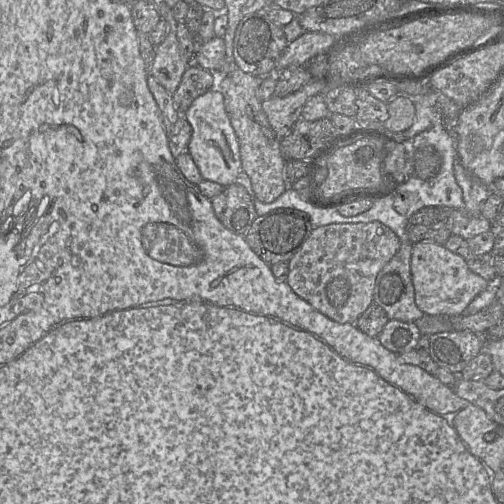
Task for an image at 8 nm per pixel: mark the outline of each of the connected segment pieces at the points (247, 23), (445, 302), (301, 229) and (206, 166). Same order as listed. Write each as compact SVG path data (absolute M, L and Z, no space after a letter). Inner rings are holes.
M264 11L246 15L238 24L233 43L235 66L243 72L263 78L276 73L276 63L288 45L283 26L270 21Z
M432 242L413 244L411 253L411 278L416 306L429 316L458 316L490 283L473 273L467 261L449 251L444 245Z
M277 209L268 215L256 217L244 240L257 257L271 266L276 263L288 263L312 230L307 215L295 210Z
M216 88L210 89L197 97L184 115L192 127L192 135L188 145L188 153L197 165L203 180L215 182L223 187L235 183L242 164L239 142L225 110L224 97Z

